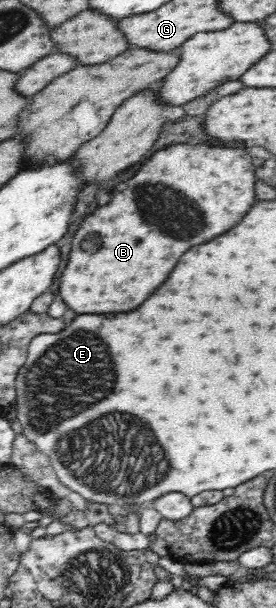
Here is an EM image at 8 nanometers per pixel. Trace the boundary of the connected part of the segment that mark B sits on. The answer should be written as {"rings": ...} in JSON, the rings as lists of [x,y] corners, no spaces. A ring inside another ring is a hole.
{"rings":[[[171,145],[167,149],[156,151],[149,161],[139,169],[139,173],[133,179],[127,181],[127,185],[129,187],[123,193],[115,195],[115,203],[97,209],[95,215],[91,215],[87,221],[83,221],[83,225],[79,227],[73,238],[73,247],[71,247],[71,253],[69,253],[69,261],[66,262],[67,267],[63,271],[63,275],[61,275],[59,295],[77,313],[125,313],[125,311],[137,309],[161,283],[167,281],[167,277],[173,271],[173,267],[177,265],[179,257],[189,247],[205,243],[205,241],[209,241],[209,239],[213,239],[217,235],[223,235],[225,231],[233,229],[245,217],[245,213],[255,203],[255,165],[251,163],[251,157],[243,149],[223,149],[223,147],[209,147],[209,145],[197,145],[197,147],[193,147],[193,145]],[[85,243],[87,245],[97,245],[97,249],[95,251],[85,249],[87,247]]]}

